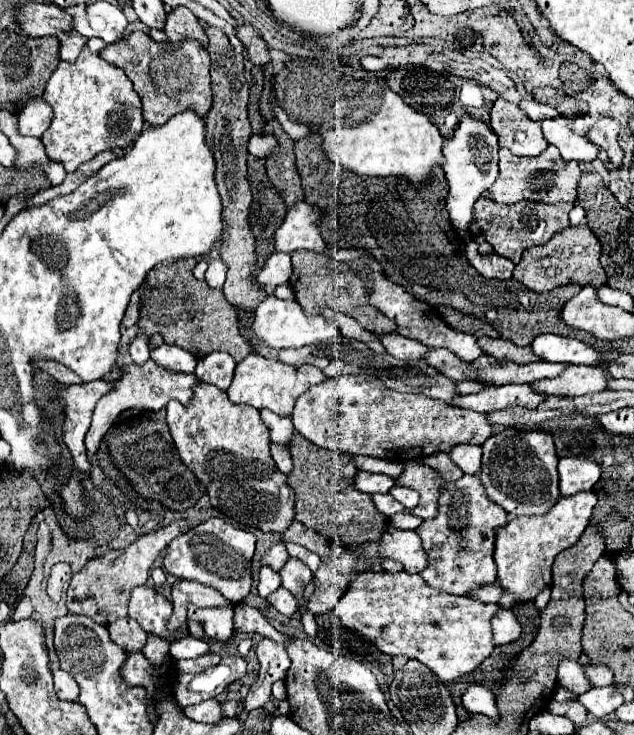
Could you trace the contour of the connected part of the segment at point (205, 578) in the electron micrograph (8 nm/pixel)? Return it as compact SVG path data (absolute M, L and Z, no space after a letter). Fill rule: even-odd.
M211 517L187 533L175 537L163 561L167 573L177 579L189 579L217 589L225 599L239 603L251 591L251 557L255 551L255 535L233 525L227 525L219 517Z

